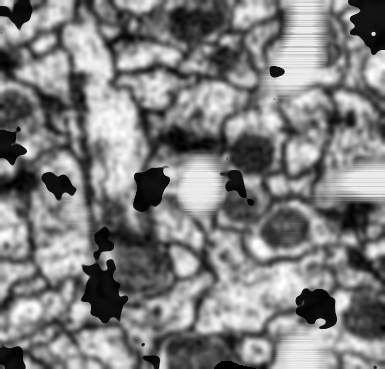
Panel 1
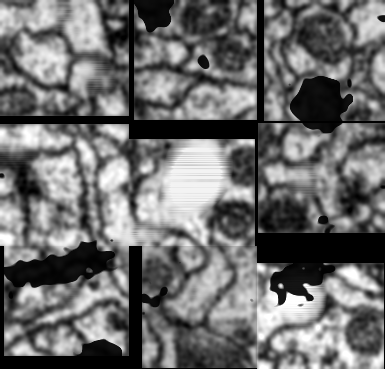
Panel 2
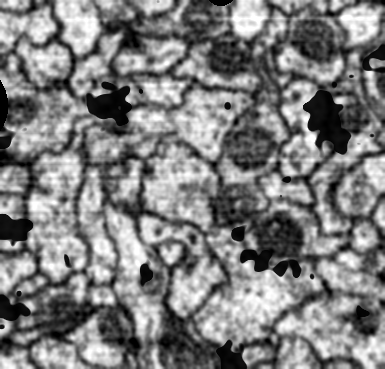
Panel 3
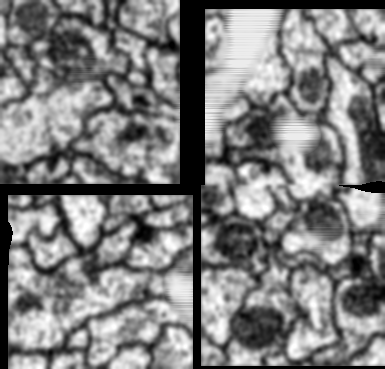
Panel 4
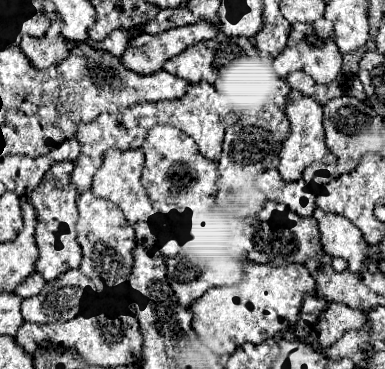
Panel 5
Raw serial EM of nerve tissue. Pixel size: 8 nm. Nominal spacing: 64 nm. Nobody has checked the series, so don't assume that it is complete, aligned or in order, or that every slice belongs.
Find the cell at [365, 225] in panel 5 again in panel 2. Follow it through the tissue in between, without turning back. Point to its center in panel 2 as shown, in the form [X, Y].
[369, 165]

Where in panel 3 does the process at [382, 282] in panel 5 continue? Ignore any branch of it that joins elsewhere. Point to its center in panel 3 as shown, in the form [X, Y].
[365, 238]

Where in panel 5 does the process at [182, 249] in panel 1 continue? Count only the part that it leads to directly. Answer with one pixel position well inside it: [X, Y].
[120, 178]

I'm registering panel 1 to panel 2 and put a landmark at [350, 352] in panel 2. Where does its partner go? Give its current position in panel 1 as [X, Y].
[351, 336]

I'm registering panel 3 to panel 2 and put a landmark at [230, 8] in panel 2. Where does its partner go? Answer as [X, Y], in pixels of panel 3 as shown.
[224, 11]

